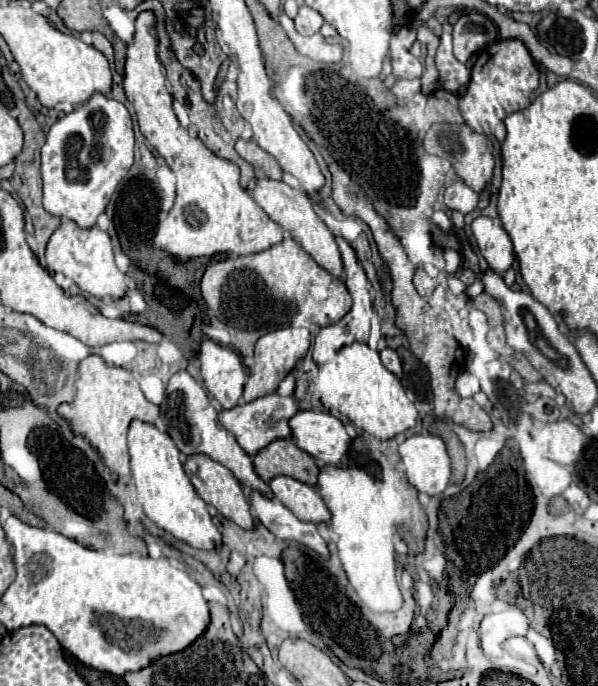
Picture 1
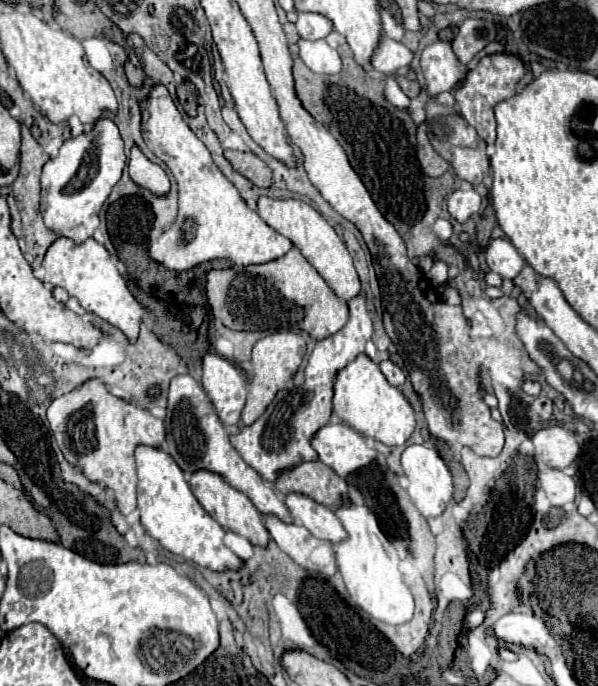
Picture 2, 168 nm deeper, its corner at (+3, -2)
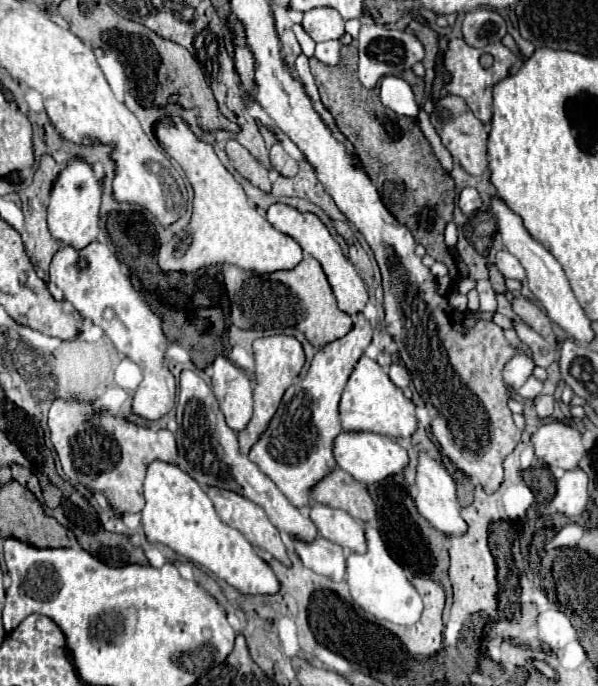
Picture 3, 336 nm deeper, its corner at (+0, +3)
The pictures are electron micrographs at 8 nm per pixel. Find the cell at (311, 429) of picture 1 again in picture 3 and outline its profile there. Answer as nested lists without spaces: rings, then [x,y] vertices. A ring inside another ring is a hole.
[[[341,432],[333,442],[333,456],[341,470],[349,472],[355,480],[365,484],[373,484],[391,474],[397,474],[409,462],[407,450],[401,448],[395,442],[395,438],[373,434],[373,432]]]

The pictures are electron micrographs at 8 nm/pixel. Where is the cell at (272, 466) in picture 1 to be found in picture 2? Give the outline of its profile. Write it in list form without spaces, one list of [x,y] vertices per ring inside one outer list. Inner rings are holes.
[[[320,461],[302,463],[292,471],[280,473],[278,481],[274,483],[274,489],[280,495],[302,493],[316,503],[332,509],[338,509],[348,499],[346,481]]]

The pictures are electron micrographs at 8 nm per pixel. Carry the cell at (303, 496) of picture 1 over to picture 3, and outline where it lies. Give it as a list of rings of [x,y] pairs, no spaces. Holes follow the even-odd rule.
[[[311,502],[309,518],[317,526],[317,534],[343,546],[349,552],[363,554],[365,552],[365,536],[363,524],[351,518],[345,510],[337,510],[319,502]]]

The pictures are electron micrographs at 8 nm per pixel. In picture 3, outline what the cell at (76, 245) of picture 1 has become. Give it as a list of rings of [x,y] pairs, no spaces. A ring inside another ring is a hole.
[[[91,242],[81,250],[63,246],[51,260],[49,282],[61,288],[65,300],[69,300],[83,318],[99,324],[115,348],[143,370],[143,382],[133,398],[133,412],[147,420],[157,420],[167,414],[175,404],[175,378],[163,364],[165,358],[159,348],[165,342],[161,320],[143,302],[141,293],[131,286],[129,276],[121,272],[121,263],[111,246],[101,242]]]

